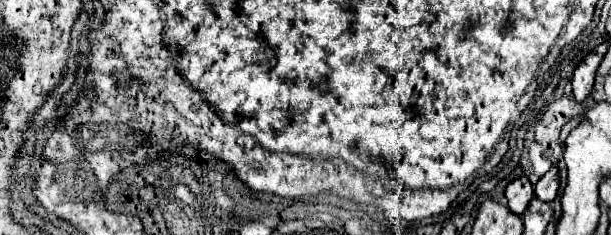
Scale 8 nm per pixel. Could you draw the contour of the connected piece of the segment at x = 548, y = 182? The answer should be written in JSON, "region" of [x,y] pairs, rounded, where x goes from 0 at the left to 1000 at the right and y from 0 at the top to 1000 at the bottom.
{"region":[[[905,706],[892,749],[885,749],[885,766],[876,791],[876,834],[889,860],[902,860],[912,834],[915,809],[915,723]]]}

